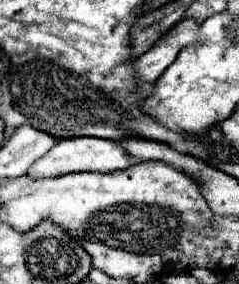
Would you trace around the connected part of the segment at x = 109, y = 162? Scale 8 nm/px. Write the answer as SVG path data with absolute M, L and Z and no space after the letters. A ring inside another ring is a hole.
M61 139L49 153L45 153L37 163L33 163L27 171L33 179L45 177L59 177L65 173L79 173L79 171L99 171L99 173L113 173L123 171L135 163L117 143L105 139Z

